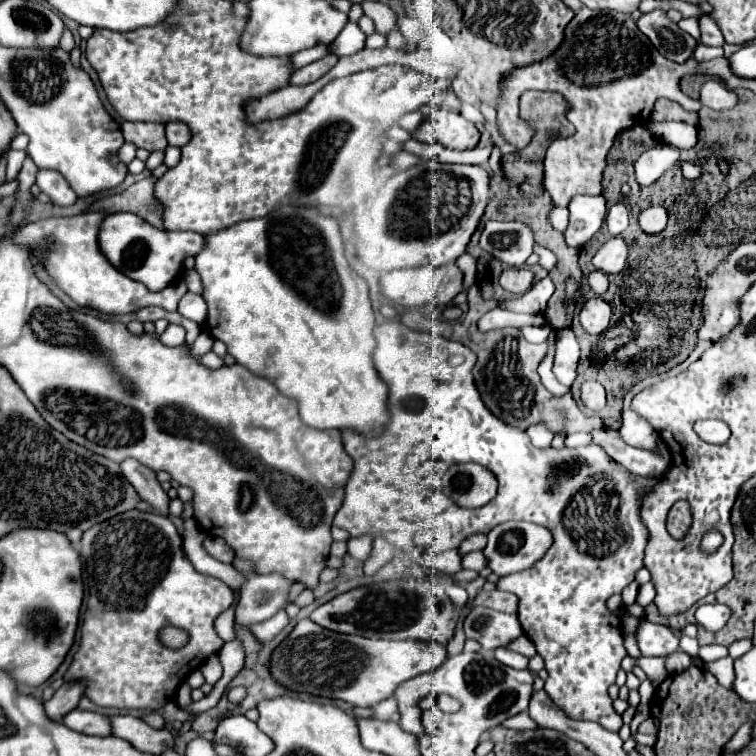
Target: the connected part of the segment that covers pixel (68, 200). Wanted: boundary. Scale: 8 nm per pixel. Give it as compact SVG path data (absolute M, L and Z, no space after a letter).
M42 169L36 175L36 185L40 187L42 193L46 193L50 197L50 201L54 205L60 207L68 207L76 201L76 193L70 189L70 185L64 181L64 177L56 171L50 169Z

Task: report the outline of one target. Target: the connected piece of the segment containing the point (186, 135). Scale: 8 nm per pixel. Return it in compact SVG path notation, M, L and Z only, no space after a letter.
M168 123L166 125L166 139L168 139L168 145L184 147L190 141L190 129L182 123Z

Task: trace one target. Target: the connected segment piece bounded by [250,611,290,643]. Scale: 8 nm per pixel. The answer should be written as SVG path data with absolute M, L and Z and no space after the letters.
M278 611L274 617L250 625L250 633L252 633L260 643L268 643L268 641L272 641L288 623L290 623L290 619L288 619L286 611Z

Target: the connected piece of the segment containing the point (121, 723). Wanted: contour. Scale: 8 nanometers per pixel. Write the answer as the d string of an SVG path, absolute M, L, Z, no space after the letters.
M110 715L110 725L114 737L126 739L138 751L160 755L174 747L174 737L168 729L152 729L132 715Z

